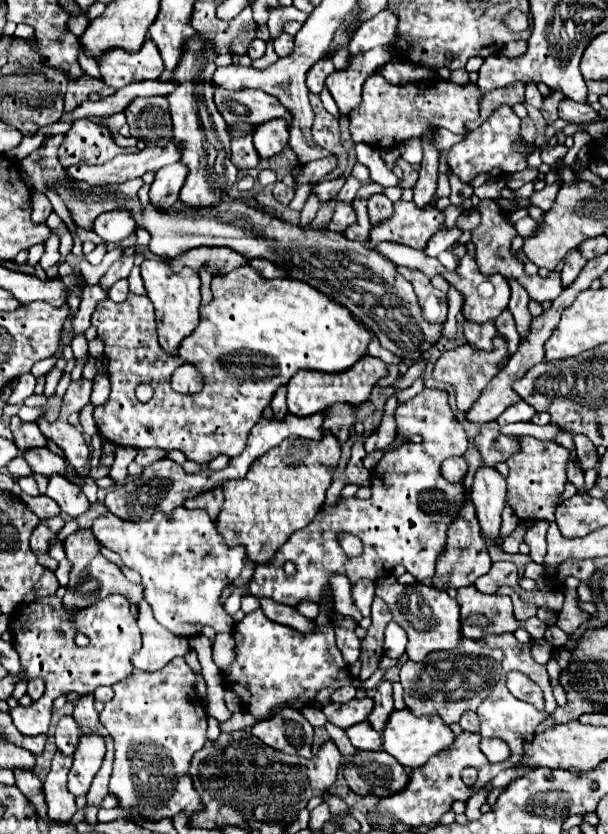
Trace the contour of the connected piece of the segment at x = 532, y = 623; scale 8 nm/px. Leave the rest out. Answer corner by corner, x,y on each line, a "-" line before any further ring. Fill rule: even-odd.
462,587
458,589
456,601
460,605
460,623
462,623
462,637
482,639
486,635
502,635
502,633
514,633
516,629
523,628
528,631
534,640
544,637
547,625
538,617
532,617
523,621
514,619
512,601
508,595
484,595
476,591
476,587
-
537,636
537,637
533,637

